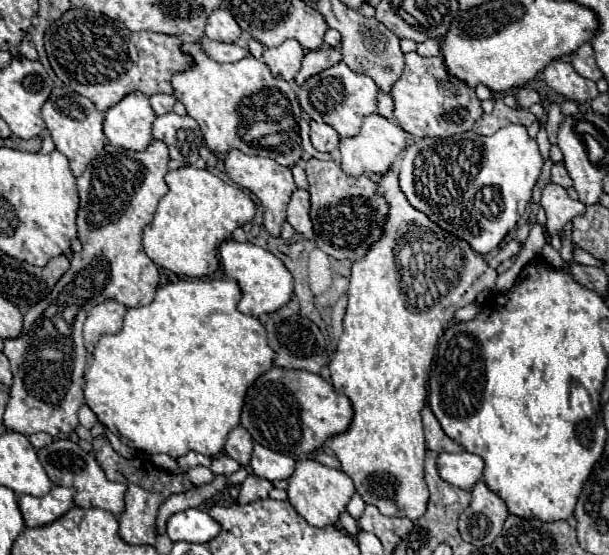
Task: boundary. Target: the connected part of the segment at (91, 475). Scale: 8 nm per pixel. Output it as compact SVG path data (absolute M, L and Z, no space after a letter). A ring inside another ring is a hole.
M55 439L51 445L39 449L37 455L39 455L43 469L47 471L49 479L55 485L73 487L77 491L75 493L75 505L79 505L79 507L101 507L101 509L113 513L115 517L119 517L123 513L123 509L125 509L123 495L127 491L127 485L125 483L111 483L105 477L99 463L95 461L95 457L91 453L85 453L77 443L73 443L69 439Z

